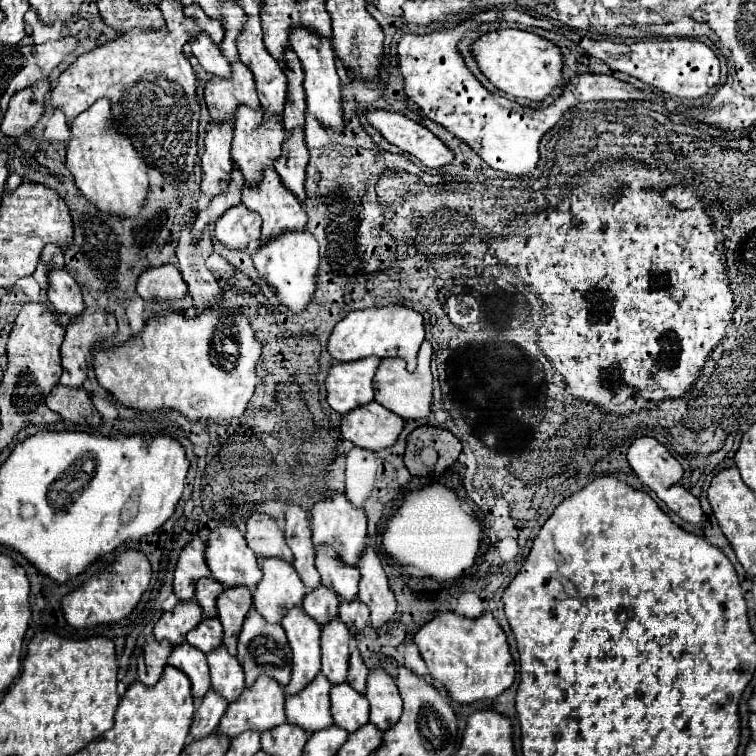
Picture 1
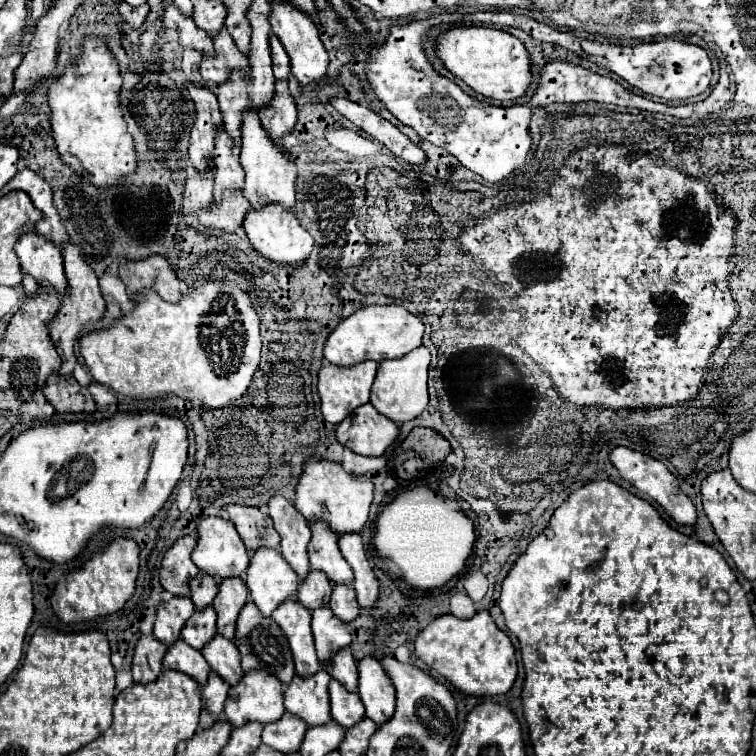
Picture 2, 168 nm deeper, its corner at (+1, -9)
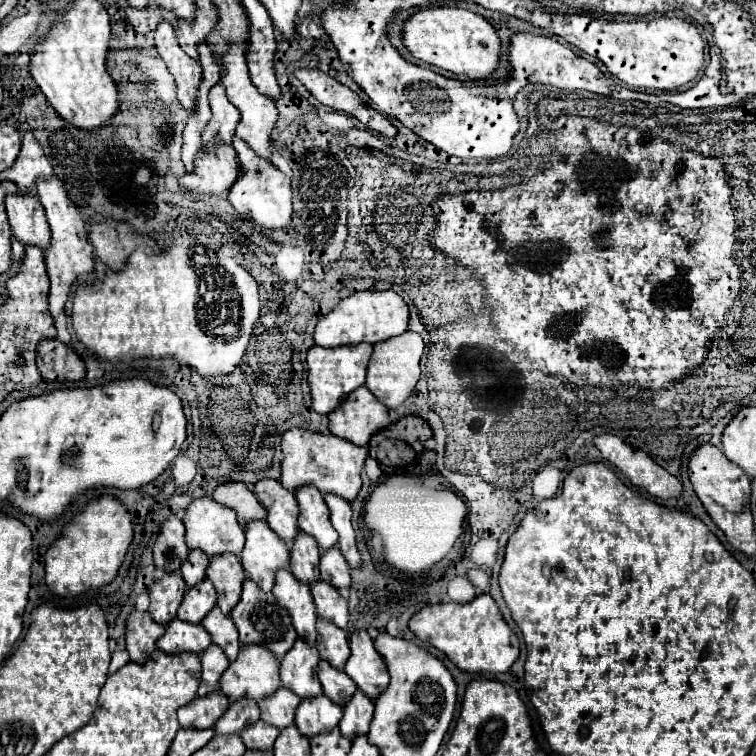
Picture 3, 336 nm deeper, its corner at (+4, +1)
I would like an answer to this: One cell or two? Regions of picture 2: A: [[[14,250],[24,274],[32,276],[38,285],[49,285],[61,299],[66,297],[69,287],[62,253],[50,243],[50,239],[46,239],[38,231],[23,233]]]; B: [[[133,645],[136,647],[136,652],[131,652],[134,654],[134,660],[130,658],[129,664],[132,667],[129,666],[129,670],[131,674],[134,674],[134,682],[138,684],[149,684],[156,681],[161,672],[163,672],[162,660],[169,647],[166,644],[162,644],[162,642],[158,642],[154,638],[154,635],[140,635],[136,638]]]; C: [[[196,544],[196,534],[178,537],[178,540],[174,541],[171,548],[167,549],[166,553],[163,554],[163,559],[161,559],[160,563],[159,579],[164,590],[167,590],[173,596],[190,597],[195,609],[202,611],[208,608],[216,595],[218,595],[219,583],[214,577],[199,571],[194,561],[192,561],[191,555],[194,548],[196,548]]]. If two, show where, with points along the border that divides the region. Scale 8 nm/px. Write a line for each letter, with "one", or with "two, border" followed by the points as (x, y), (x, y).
A: one
B: one
C: two, border (198, 570), (188, 584), (189, 596)

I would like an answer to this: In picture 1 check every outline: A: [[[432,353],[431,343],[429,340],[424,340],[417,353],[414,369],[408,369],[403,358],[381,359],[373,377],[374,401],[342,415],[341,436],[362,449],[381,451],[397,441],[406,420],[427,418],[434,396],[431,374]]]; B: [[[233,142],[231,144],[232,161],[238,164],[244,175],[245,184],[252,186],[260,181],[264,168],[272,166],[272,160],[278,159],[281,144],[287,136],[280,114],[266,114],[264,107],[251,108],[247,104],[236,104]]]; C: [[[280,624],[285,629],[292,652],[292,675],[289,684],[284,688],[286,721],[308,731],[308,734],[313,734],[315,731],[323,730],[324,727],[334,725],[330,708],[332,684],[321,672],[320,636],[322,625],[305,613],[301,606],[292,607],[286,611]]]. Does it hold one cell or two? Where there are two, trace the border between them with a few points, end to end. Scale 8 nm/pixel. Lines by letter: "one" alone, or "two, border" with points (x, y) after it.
A: two, border (374, 400), (390, 410), (405, 420)
B: one
C: two, border (320, 672), (300, 690), (286, 694)

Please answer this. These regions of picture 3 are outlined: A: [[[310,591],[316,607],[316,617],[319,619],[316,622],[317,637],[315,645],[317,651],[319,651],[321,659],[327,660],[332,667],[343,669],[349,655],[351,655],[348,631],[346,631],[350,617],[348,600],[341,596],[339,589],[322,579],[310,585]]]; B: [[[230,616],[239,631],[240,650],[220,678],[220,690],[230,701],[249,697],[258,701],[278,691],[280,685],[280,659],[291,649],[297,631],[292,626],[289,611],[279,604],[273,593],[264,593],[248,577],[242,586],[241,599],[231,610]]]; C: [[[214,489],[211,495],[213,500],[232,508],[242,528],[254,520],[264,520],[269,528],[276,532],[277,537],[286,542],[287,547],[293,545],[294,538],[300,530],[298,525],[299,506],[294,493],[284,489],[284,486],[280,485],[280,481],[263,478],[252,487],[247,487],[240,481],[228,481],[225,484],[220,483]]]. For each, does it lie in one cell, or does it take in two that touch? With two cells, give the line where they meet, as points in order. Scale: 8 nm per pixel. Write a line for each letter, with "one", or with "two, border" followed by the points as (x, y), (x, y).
A: two, border (319, 620), (330, 621), (345, 630)
B: two, border (240, 645), (261, 644), (279, 659)
C: two, border (250, 487), (249, 489), (266, 511), (266, 520)

